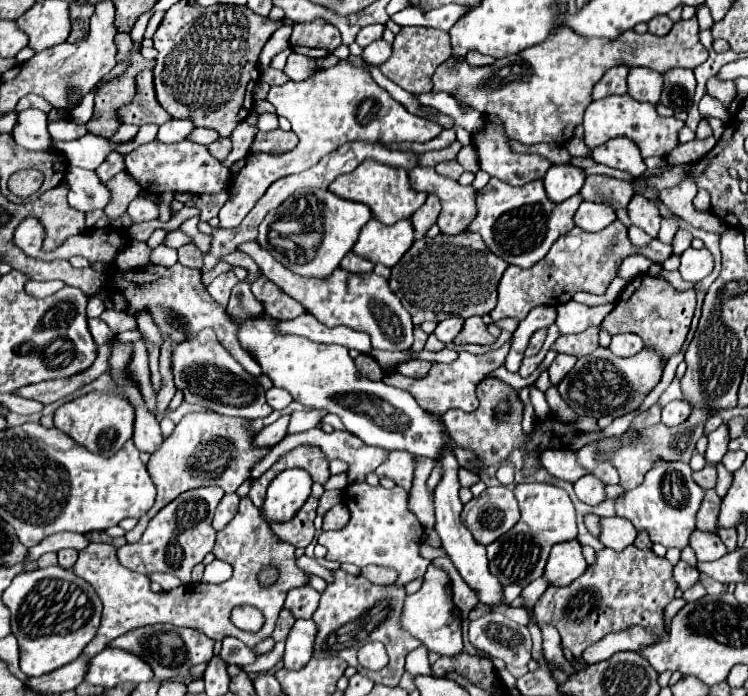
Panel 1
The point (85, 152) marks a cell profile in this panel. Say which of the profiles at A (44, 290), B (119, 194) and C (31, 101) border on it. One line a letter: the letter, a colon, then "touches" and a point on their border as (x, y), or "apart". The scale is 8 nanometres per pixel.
A: apart
B: apart
C: apart

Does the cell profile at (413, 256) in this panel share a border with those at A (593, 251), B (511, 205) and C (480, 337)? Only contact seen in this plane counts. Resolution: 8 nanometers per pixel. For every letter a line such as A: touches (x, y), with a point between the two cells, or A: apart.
A: touches (497, 290)
B: touches (488, 247)
C: touches (473, 315)

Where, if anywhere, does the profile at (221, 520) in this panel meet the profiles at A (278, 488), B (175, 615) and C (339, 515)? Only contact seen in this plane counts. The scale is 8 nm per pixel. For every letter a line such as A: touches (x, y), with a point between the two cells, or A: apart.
A: apart
B: touches (233, 516)
C: apart

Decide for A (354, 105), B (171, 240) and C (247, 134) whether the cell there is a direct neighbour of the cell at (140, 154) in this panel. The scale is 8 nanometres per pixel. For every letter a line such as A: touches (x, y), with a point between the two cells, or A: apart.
A: touches (230, 178)
B: apart
C: touches (224, 165)

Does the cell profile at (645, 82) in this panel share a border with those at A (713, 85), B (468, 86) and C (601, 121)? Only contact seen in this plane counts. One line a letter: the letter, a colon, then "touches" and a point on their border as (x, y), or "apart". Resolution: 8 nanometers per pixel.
A: apart
B: touches (648, 67)
C: touches (640, 100)

